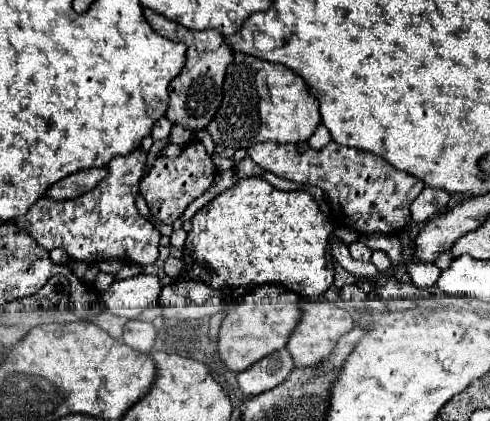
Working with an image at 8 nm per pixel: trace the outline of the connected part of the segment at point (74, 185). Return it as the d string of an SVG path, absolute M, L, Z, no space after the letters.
M89 168L89 170L81 170L75 172L59 182L55 182L55 186L51 186L47 190L47 198L55 198L55 200L67 200L67 198L77 198L87 194L95 184L101 182L101 178L105 178L107 168Z

